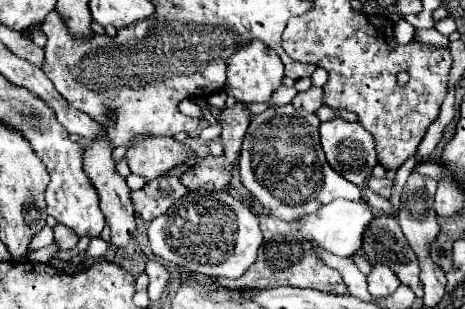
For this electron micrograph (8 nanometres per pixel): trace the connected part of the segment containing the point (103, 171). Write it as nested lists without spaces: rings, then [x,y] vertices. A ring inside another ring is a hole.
[[[108,138],[86,142],[84,146],[86,146],[86,156],[84,156],[86,174],[94,182],[94,188],[100,196],[100,210],[106,218],[106,224],[110,226],[110,244],[116,248],[124,248],[130,242],[134,242],[136,234],[138,234],[138,224],[136,224],[136,216],[134,216],[134,204],[130,198],[130,188],[128,188],[126,180],[116,172],[116,164],[110,156],[112,146],[110,146]]]

